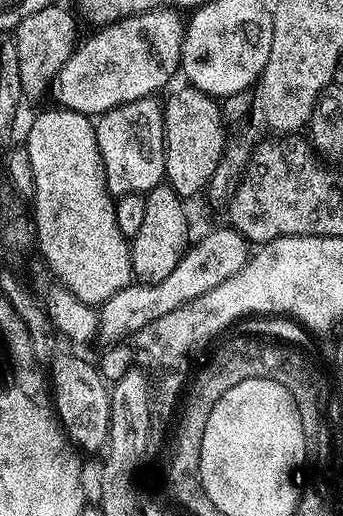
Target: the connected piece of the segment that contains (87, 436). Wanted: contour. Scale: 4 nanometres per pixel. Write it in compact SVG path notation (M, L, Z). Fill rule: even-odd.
M60 352L51 359L51 366L50 393L54 403L54 413L64 427L65 434L81 451L103 451L108 444L112 399L109 383L105 382L100 374L97 363L87 362L76 354Z

